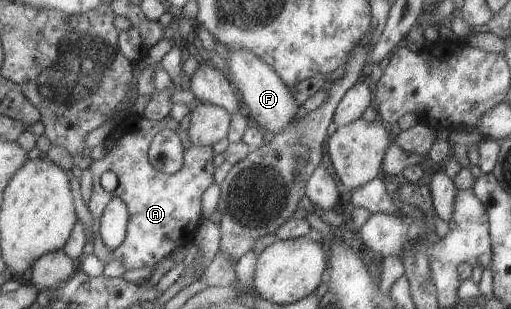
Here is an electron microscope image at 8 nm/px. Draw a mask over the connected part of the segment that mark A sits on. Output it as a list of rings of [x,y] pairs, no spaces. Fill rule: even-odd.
[[[137,114],[122,117],[117,126],[105,137],[103,148],[106,153],[100,160],[92,160],[88,166],[92,174],[91,197],[87,209],[92,216],[93,255],[105,265],[116,260],[124,270],[152,267],[158,261],[168,257],[172,250],[193,242],[193,236],[201,222],[201,196],[213,183],[211,146],[194,146],[186,131],[179,126],[183,148],[183,163],[174,174],[158,172],[148,160],[148,149],[155,126],[149,120]],[[110,170],[117,178],[114,190],[106,192],[100,186],[102,172]],[[112,198],[120,198],[127,208],[127,226],[124,240],[114,250],[108,250],[99,234],[100,217],[104,207]]]

